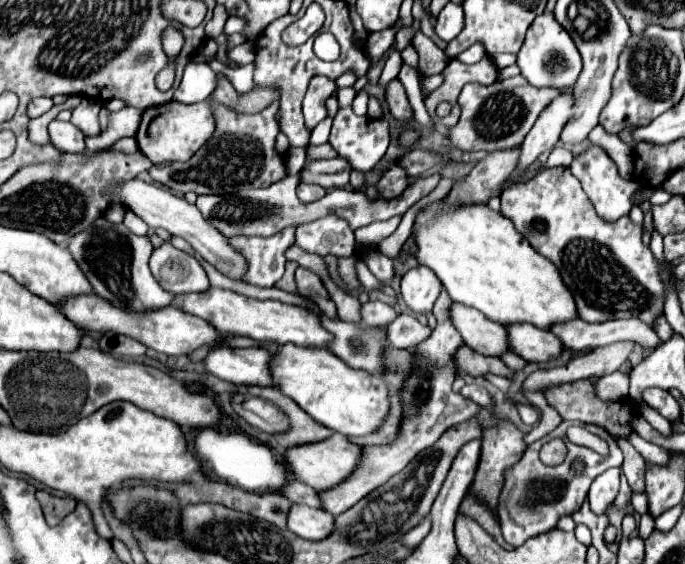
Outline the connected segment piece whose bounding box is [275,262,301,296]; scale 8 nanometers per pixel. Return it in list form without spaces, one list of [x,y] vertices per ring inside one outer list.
[[[287,262],[287,268],[285,268],[285,274],[283,278],[275,284],[279,290],[285,290],[285,292],[291,292],[291,294],[299,294],[299,290],[295,288],[295,270],[297,270],[297,264],[295,262]]]

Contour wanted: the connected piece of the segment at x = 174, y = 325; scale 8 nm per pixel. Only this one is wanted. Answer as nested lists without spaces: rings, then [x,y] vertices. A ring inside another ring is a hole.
[[[75,296],[61,306],[63,314],[81,326],[83,330],[101,330],[101,332],[117,332],[131,336],[139,342],[143,342],[147,348],[153,348],[155,352],[167,354],[167,356],[191,356],[199,348],[207,348],[209,352],[225,346],[223,334],[215,332],[213,324],[207,324],[207,320],[187,314],[175,306],[161,308],[159,312],[145,312],[143,316],[135,316],[133,312],[123,312],[121,308],[115,308],[113,304],[107,304],[101,296]]]

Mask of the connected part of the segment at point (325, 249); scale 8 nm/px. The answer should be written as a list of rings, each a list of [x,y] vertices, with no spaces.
[[[325,216],[295,230],[295,246],[317,256],[351,256],[355,252],[355,236],[345,220]]]

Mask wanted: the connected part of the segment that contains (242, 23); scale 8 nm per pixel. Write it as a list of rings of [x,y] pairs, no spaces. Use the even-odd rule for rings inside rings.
[[[229,16],[227,24],[225,24],[225,34],[233,34],[233,32],[243,32],[243,28],[247,26],[245,18],[239,16]]]

